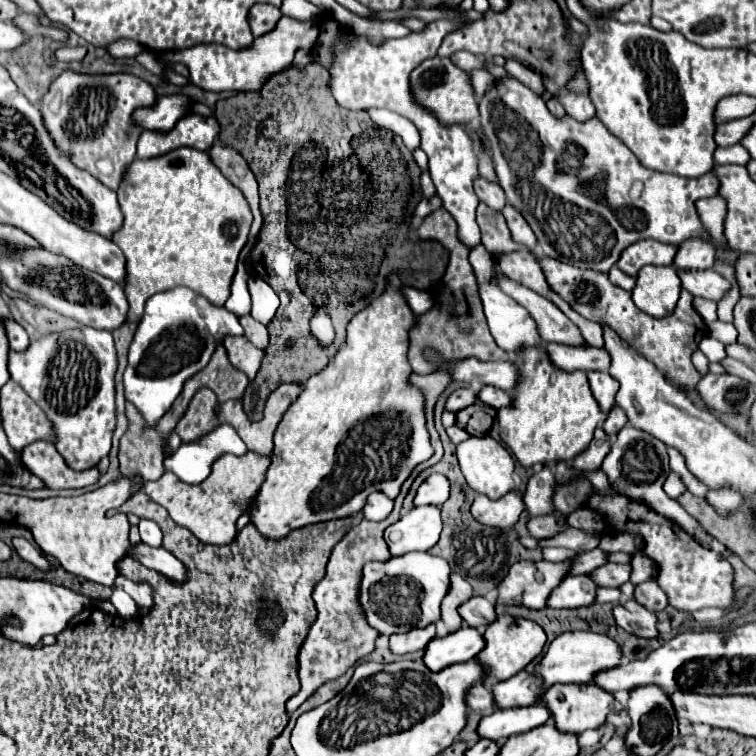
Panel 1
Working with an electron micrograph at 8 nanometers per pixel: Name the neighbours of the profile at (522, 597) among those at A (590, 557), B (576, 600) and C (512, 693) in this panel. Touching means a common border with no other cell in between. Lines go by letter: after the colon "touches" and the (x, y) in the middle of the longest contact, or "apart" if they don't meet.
A: touches (571, 565)
B: touches (555, 588)
C: apart

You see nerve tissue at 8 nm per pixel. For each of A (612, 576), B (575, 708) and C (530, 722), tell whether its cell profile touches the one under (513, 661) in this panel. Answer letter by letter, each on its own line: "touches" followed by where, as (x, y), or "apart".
A: apart
B: apart
C: apart

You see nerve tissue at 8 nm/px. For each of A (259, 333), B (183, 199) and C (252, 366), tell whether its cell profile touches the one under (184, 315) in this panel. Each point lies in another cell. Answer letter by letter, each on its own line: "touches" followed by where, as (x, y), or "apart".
A: touches (241, 326)
B: touches (178, 286)
C: touches (234, 335)

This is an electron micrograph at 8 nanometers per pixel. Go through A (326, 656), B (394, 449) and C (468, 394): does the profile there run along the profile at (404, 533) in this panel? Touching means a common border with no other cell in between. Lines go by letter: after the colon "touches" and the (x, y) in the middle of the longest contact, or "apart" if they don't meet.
A: touches (385, 539)
B: apart
C: apart

